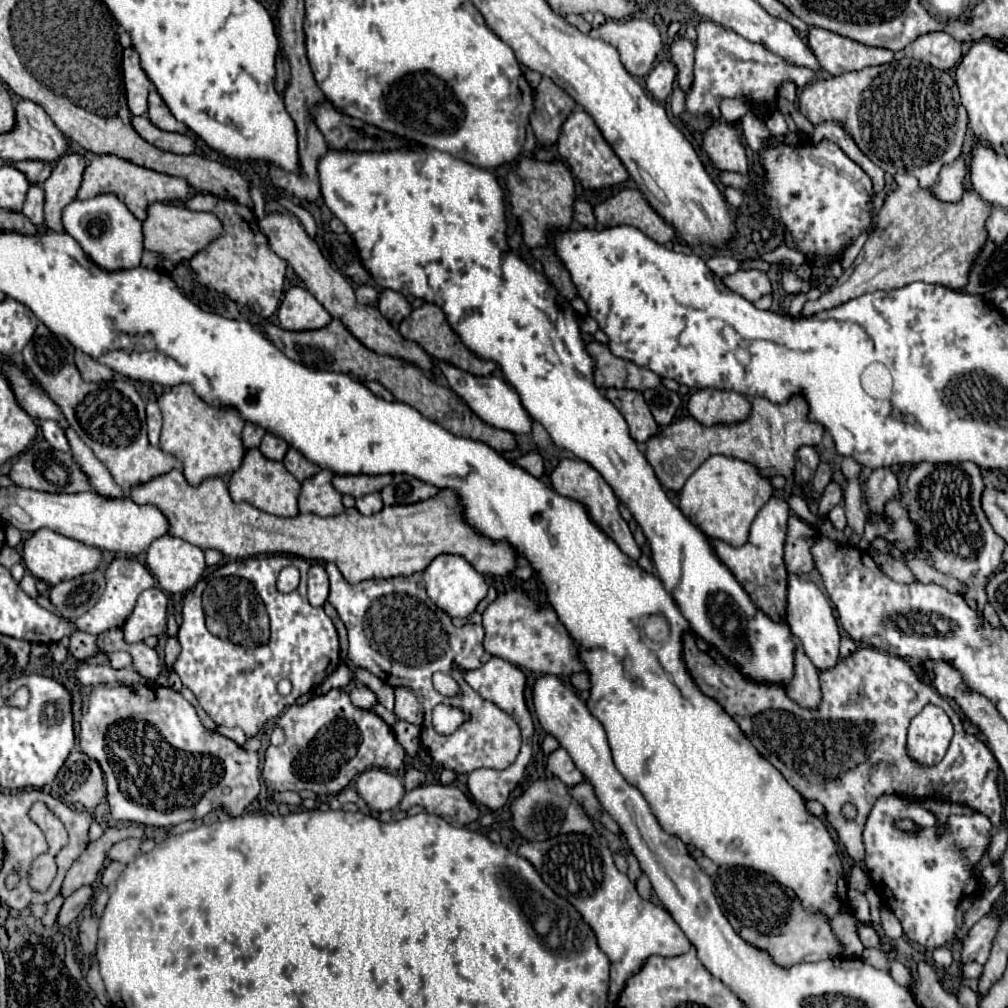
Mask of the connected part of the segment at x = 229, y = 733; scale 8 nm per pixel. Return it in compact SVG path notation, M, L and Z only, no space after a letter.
M219 726L217 732L223 734L223 736L227 736L227 738L231 738L231 740L235 740L239 746L245 744L245 734L243 734L241 728L227 728L227 726Z

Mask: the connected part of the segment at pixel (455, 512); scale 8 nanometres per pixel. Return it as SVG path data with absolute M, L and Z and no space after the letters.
M171 470L147 484L135 486L131 498L137 504L157 506L171 524L169 534L201 550L215 548L227 558L285 552L305 560L325 560L337 564L349 584L369 578L411 576L423 572L439 554L459 554L477 572L493 576L505 576L513 570L517 560L515 550L507 542L495 544L461 520L461 508L451 490L441 490L437 496L417 504L385 506L375 516L363 516L357 508L347 508L331 518L321 518L317 514L279 518L257 510L249 502L233 502L221 478L207 478L199 486L191 486L179 470Z

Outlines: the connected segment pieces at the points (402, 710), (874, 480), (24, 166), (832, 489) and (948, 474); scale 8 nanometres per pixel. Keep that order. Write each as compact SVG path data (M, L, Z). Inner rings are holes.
M395 688L395 714L415 726L423 724L423 706L411 688Z
M879 468L879 470L875 470L875 472L869 476L867 488L865 488L865 502L867 502L869 512L881 516L885 522L891 524L891 518L885 516L883 508L885 508L887 500L893 500L895 496L901 496L897 476L895 476L889 468Z
M23 160L23 162L15 162L11 166L23 170L31 182L41 184L41 182L45 182L49 178L53 162L47 162L47 160Z
M829 482L827 488L825 488L825 492L823 492L823 498L821 498L821 502L819 502L819 512L821 512L821 514L827 514L827 512L829 512L833 506L837 506L841 500L843 500L843 490L839 488L837 482Z
M973 462L957 464L917 464L907 478L905 506L909 520L919 532L919 552L939 572L965 582L969 590L963 598L977 612L987 604L985 582L1001 564L1005 540L997 536L981 510L983 492L981 470Z

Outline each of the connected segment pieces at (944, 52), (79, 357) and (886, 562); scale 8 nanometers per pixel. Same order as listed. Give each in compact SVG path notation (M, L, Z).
M929 32L909 46L909 56L933 68L949 70L961 60L961 44L947 32Z
M81 350L75 352L75 362L77 362L77 368L79 368L83 380L87 380L87 382L107 382L107 380L113 380L113 370L109 366L99 364L97 360L93 360L91 356L87 356Z
M875 554L873 560L875 560L875 562L879 564L879 568L881 568L889 578L893 578L895 582L905 582L905 584L909 584L909 582L915 580L913 572L907 568L907 564L905 564L901 558L885 556L885 554Z

